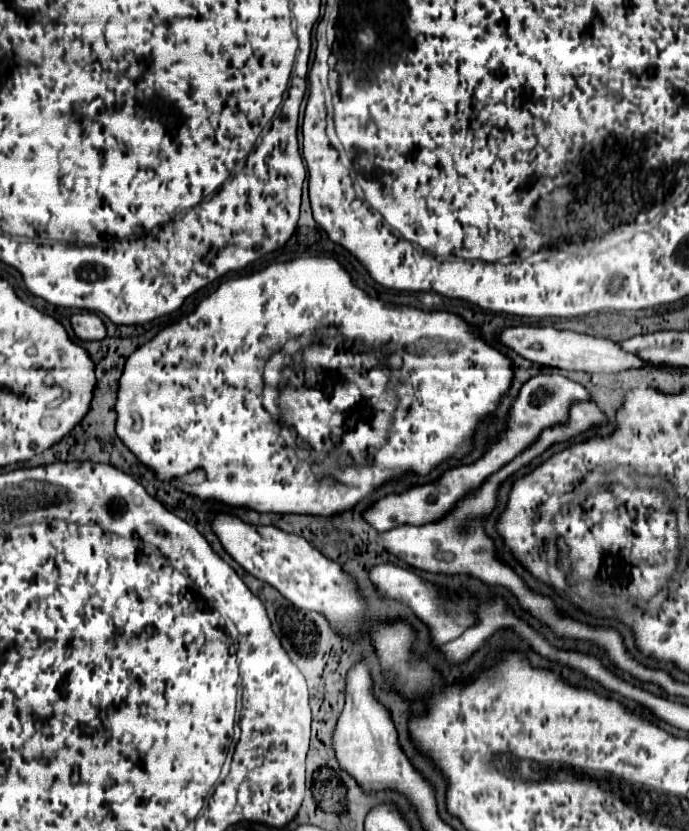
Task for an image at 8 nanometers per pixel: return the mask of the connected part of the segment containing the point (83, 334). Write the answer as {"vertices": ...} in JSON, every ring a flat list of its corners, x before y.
{"vertices":[[81,312,71,316,71,326,81,340,103,340,107,336,103,320,93,312]]}

